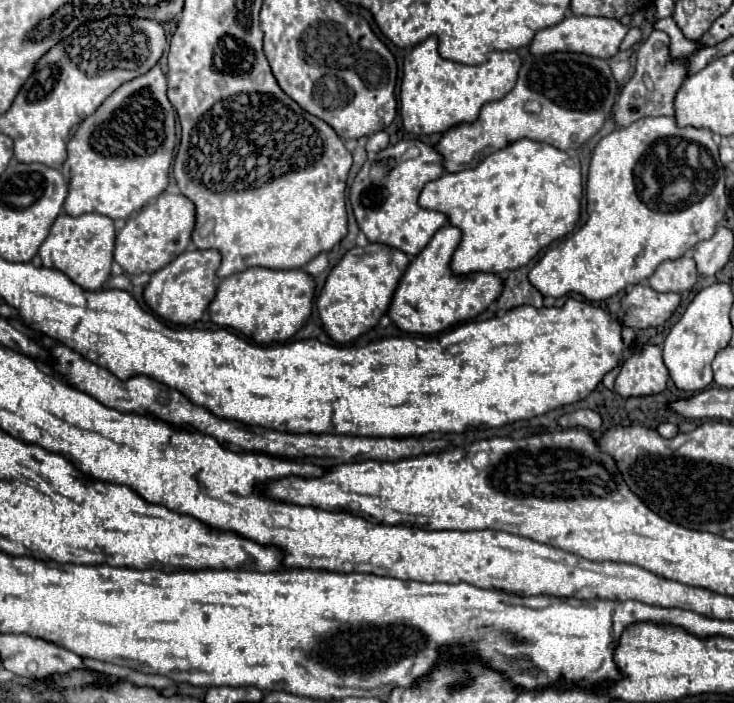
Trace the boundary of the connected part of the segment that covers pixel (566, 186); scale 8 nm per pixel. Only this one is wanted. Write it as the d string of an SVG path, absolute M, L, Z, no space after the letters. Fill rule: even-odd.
M520 139L508 147L486 157L478 167L458 173L444 173L440 179L430 181L420 193L420 205L426 209L442 211L450 223L462 231L462 241L452 257L452 271L468 275L476 271L502 273L504 269L518 269L526 265L540 249L552 241L568 235L580 221L582 177L580 159L572 151L560 151L552 145L532 139Z

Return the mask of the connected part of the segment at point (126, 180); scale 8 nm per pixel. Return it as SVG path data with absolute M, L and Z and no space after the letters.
M156 65L146 75L118 87L80 123L68 141L68 159L62 169L70 191L64 211L72 217L84 213L100 213L110 219L130 217L168 187L174 145L174 109L166 97L166 77L160 65Z

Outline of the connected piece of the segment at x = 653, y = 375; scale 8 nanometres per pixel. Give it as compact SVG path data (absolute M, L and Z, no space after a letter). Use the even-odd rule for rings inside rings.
M658 345L638 347L624 363L616 377L614 389L622 397L654 395L666 389L668 369L662 361L662 349Z

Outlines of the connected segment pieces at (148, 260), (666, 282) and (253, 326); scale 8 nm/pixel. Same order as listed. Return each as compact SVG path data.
M162 193L156 201L146 205L140 213L132 215L128 223L118 231L114 261L120 263L124 273L128 275L154 273L190 247L194 225L196 225L194 203L184 195Z
M684 255L676 261L666 261L662 263L656 273L648 279L648 285L658 291L658 293L682 293L692 289L692 285L698 279L696 263L690 255Z
M250 267L218 283L214 301L208 307L212 321L246 335L252 343L272 345L288 341L310 317L316 283L304 269Z

